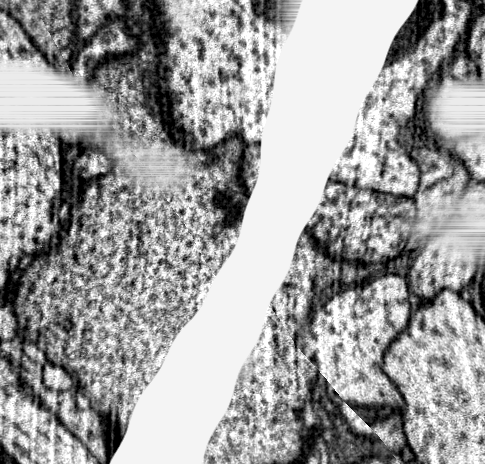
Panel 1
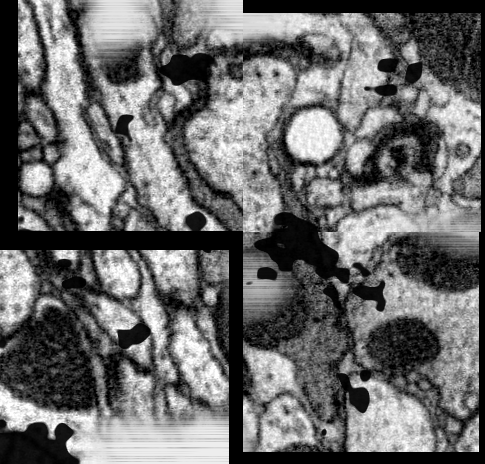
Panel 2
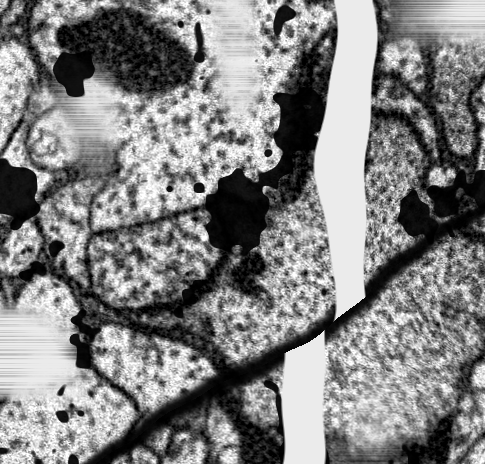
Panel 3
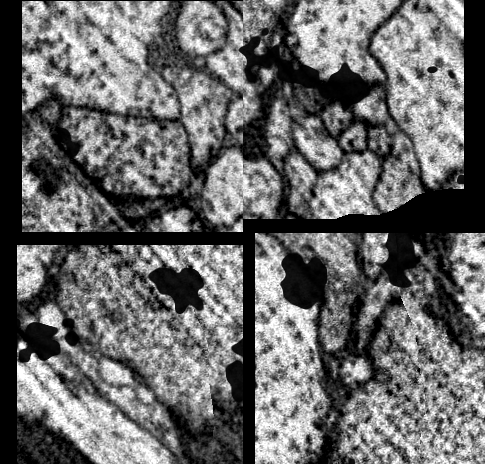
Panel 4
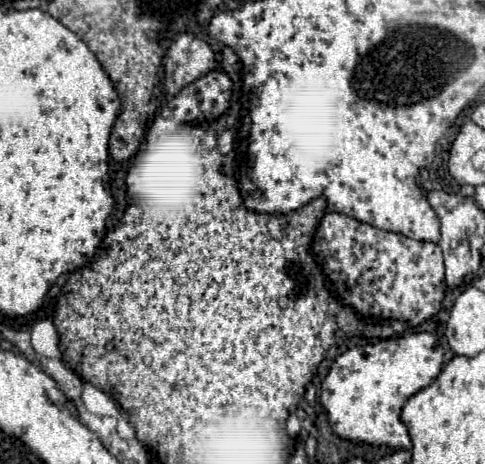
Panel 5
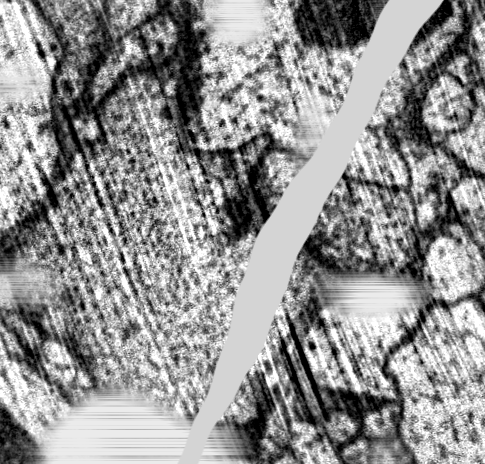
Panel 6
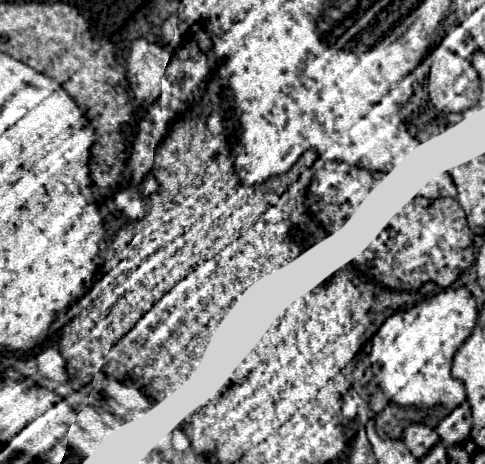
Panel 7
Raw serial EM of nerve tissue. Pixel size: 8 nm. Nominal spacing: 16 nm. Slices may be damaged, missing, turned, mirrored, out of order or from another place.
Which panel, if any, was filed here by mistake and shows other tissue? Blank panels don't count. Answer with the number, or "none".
2

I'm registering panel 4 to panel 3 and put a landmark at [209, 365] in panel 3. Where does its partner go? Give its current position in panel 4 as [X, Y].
[298, 8]

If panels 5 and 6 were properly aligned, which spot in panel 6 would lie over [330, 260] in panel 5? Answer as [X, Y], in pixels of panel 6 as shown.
[272, 196]

